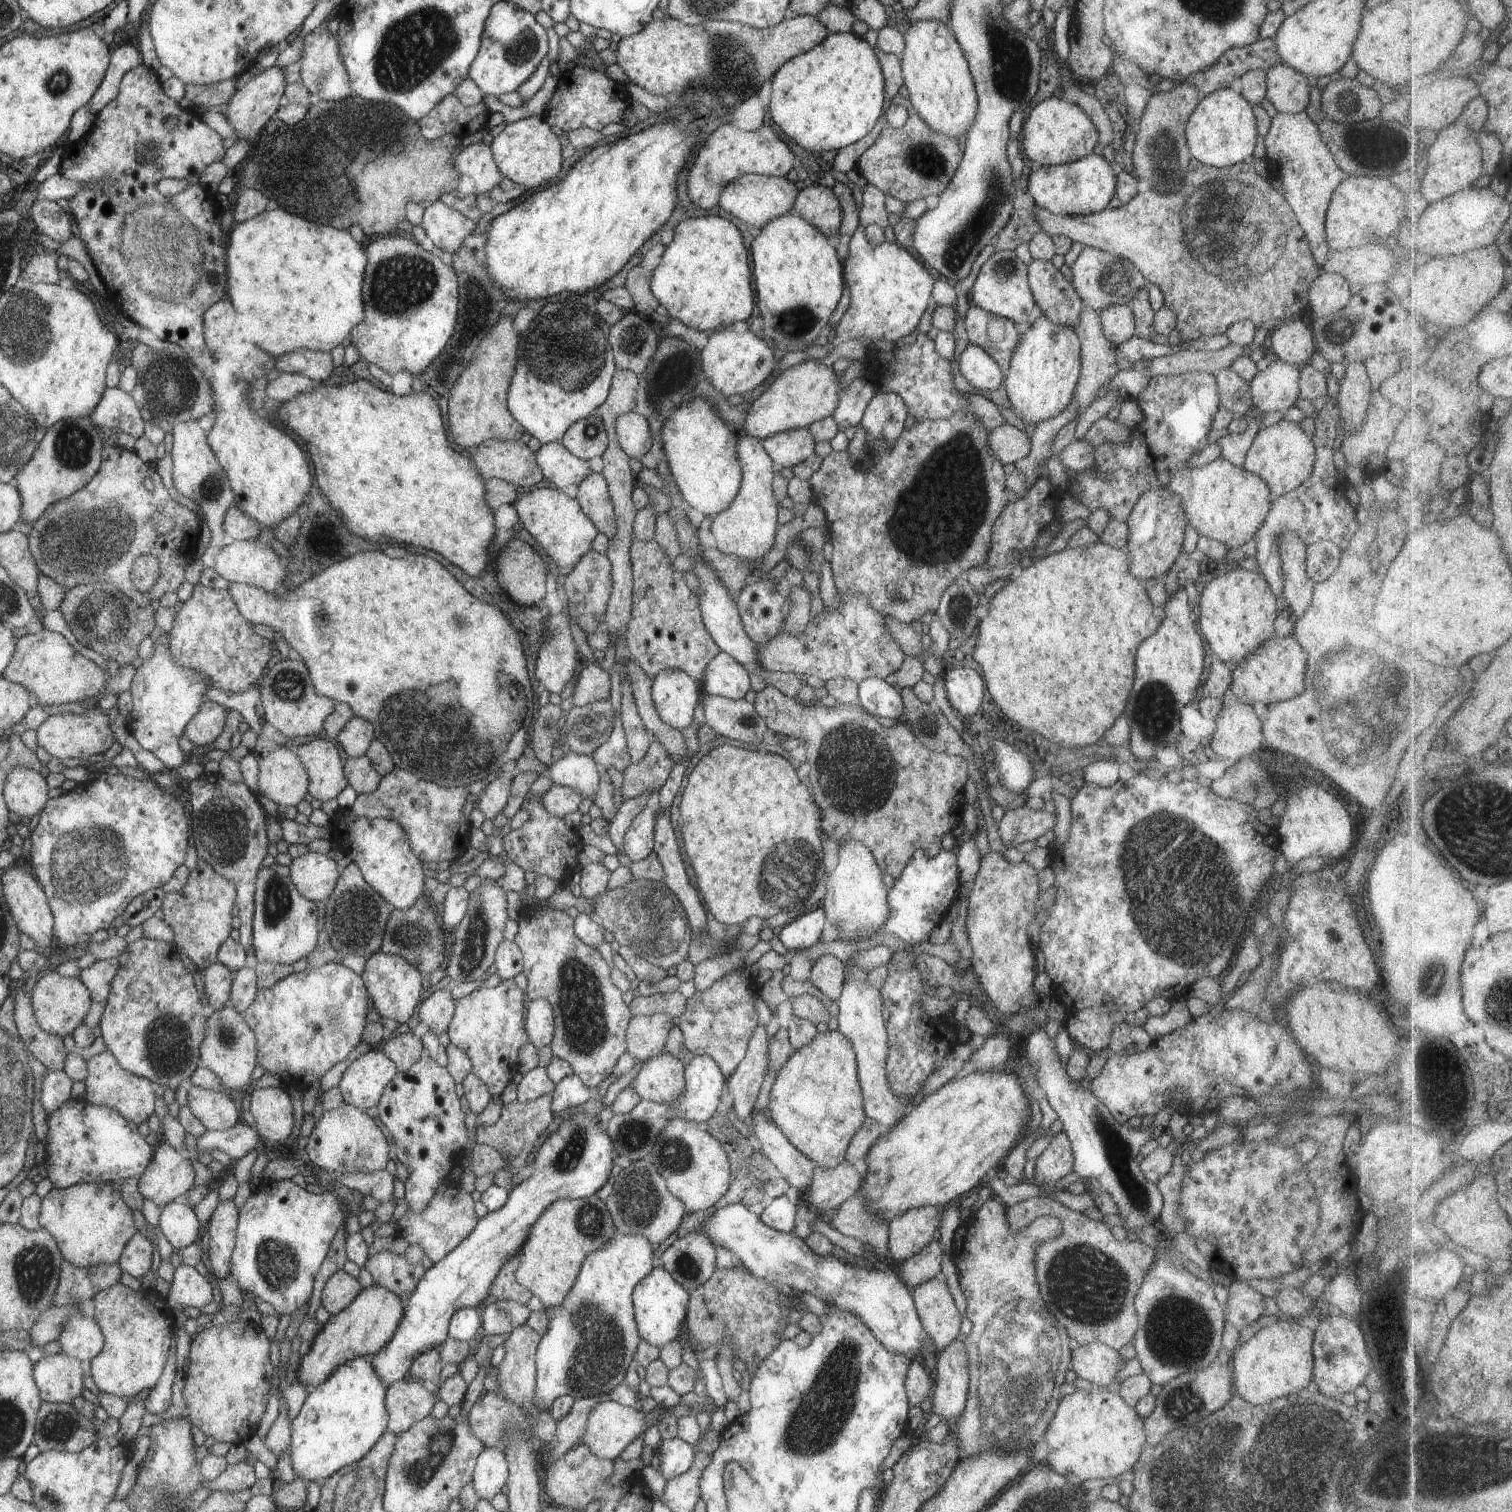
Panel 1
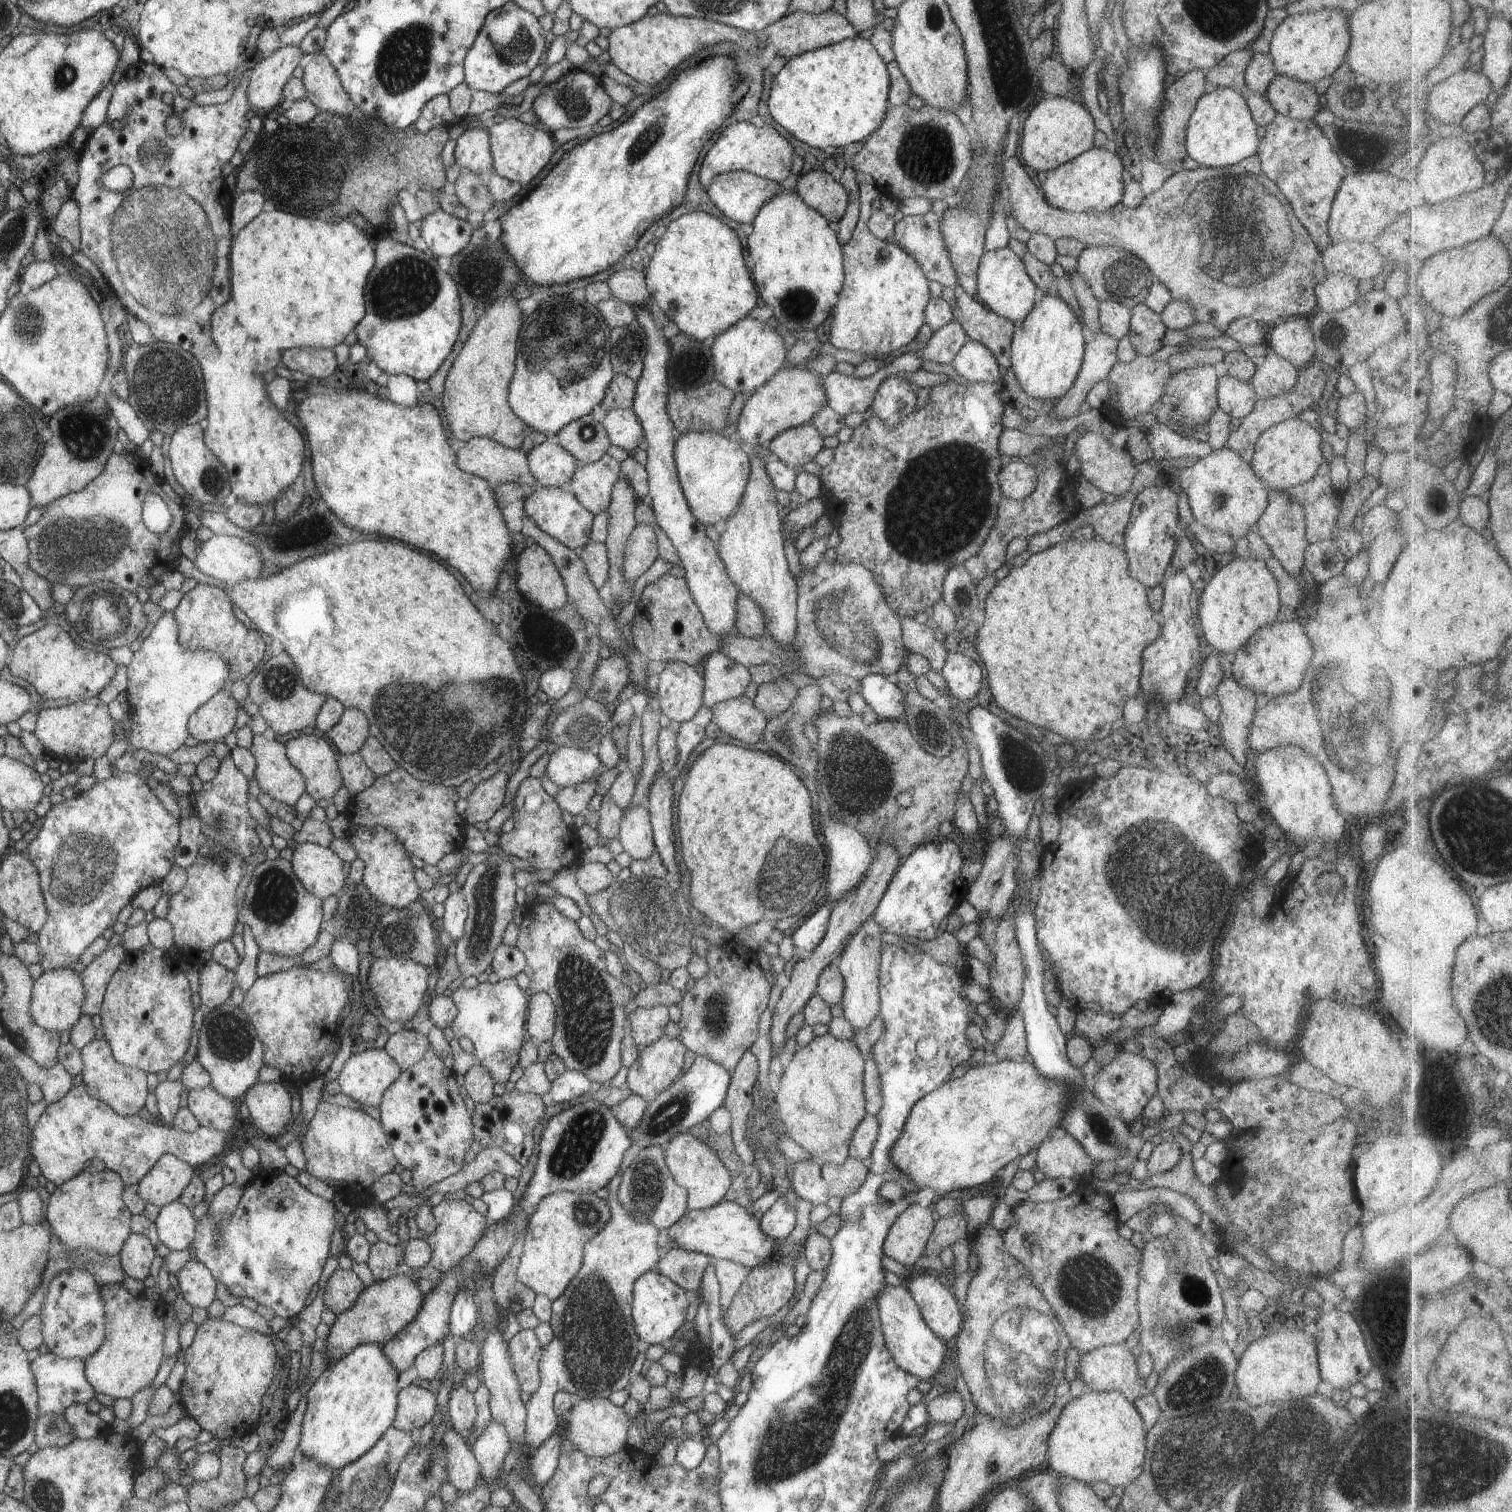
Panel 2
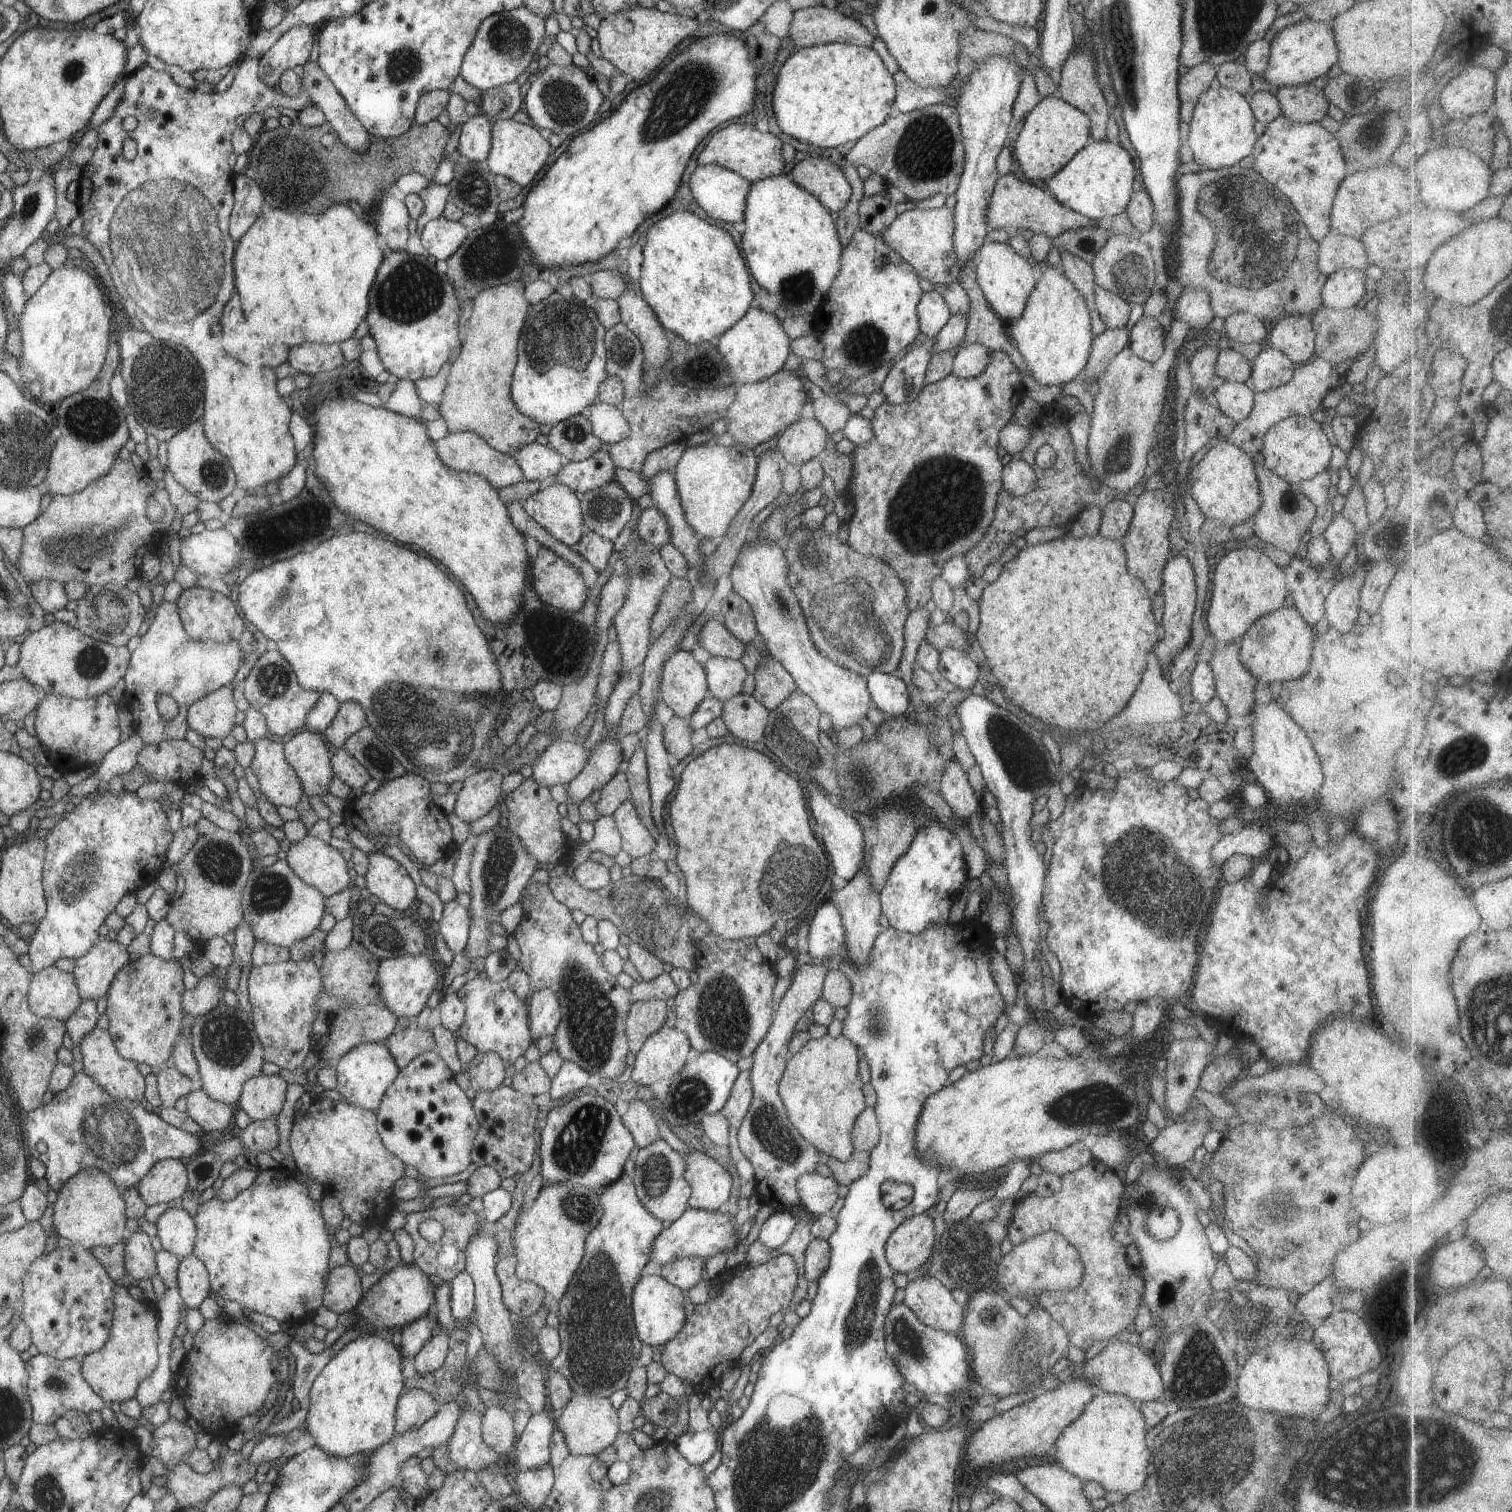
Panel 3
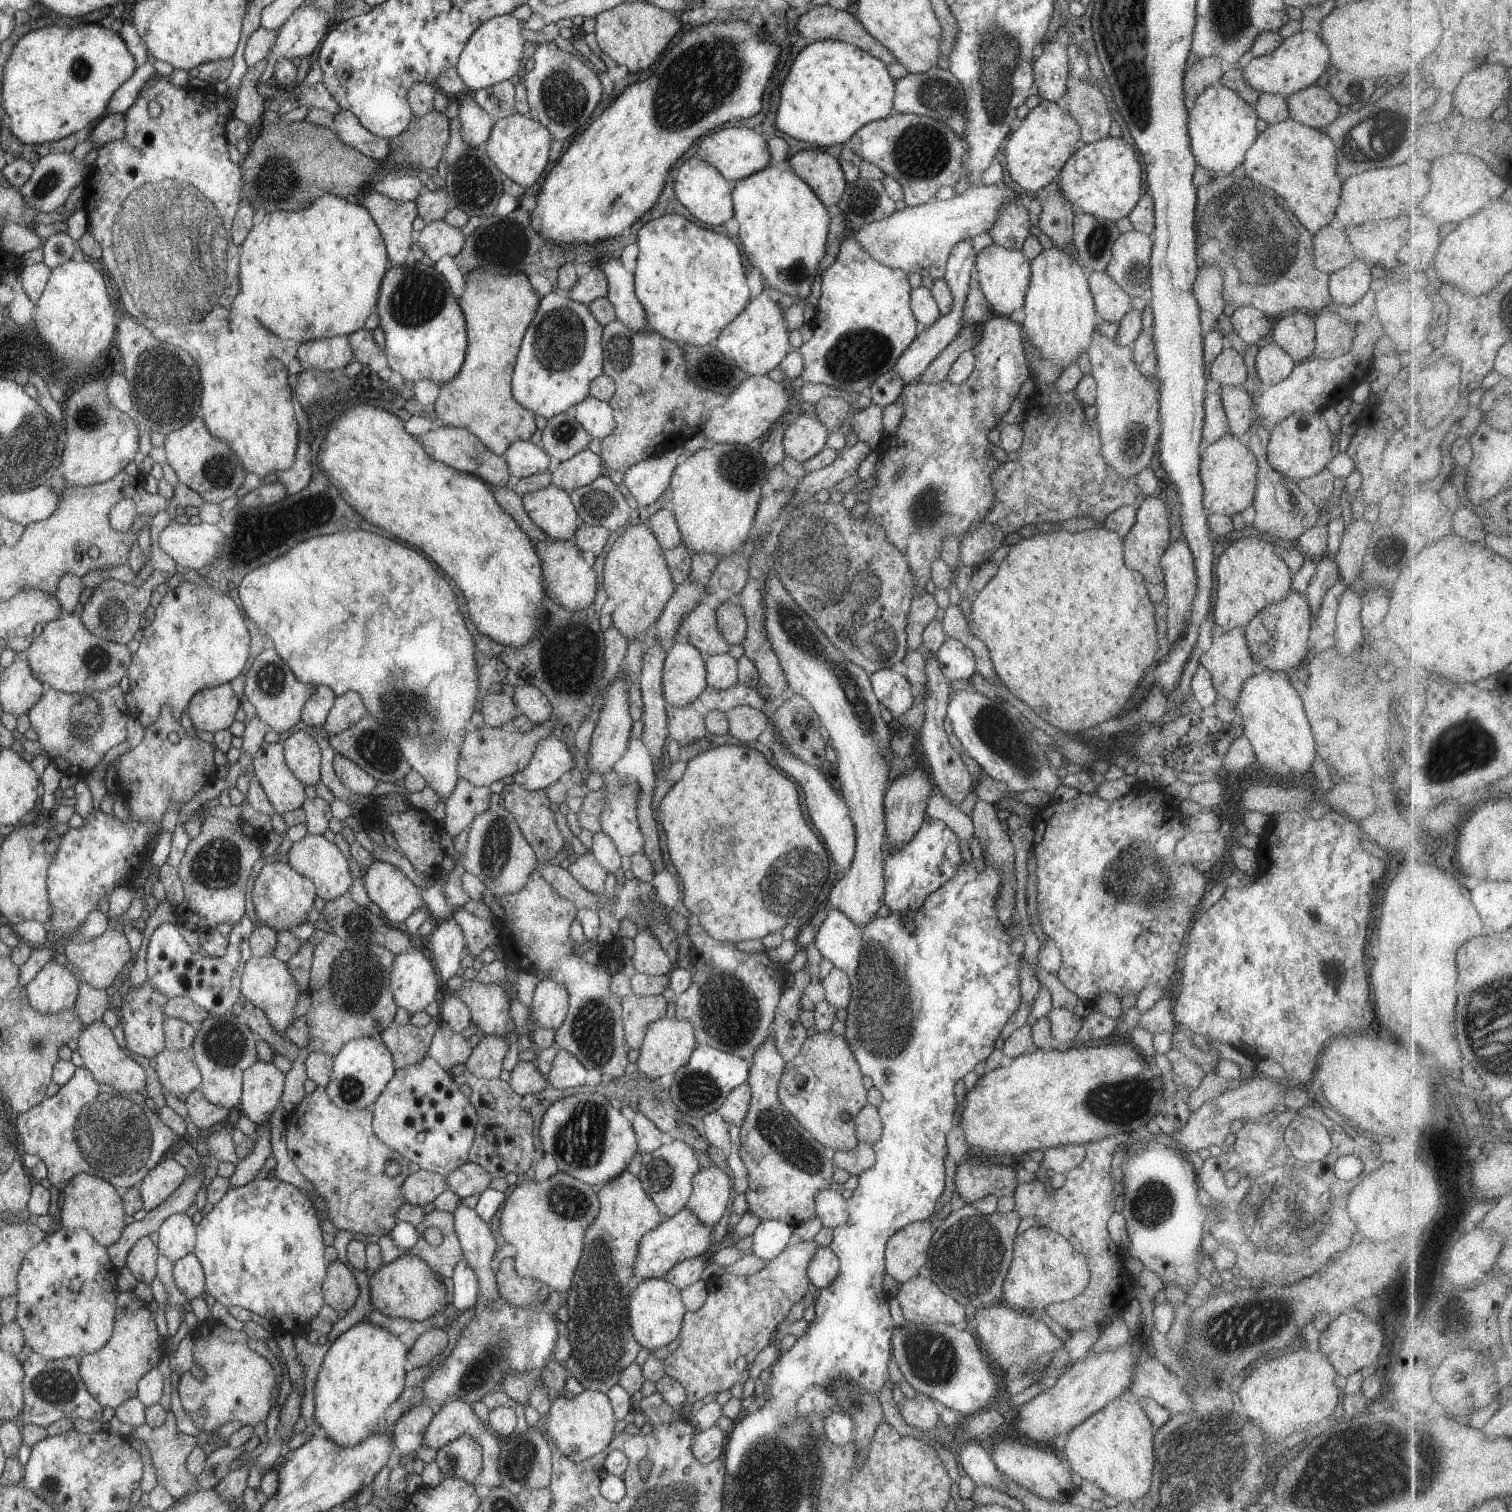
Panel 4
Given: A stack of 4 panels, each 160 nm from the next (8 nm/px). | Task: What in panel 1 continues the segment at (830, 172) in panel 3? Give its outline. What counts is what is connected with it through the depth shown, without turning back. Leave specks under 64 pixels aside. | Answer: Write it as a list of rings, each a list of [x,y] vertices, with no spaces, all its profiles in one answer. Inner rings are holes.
[[[808,183],[807,188],[797,194],[793,210],[823,232],[827,239],[839,233],[841,206],[832,189]]]

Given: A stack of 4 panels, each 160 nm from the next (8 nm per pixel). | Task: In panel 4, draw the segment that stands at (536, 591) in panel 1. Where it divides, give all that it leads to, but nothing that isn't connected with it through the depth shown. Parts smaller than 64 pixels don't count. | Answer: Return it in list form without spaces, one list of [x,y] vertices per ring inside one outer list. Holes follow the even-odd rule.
[[[543,540],[536,544],[543,562],[543,579],[547,588],[547,597],[559,606],[570,611],[588,609],[595,603],[598,592],[597,574],[582,557],[582,551],[573,540]]]

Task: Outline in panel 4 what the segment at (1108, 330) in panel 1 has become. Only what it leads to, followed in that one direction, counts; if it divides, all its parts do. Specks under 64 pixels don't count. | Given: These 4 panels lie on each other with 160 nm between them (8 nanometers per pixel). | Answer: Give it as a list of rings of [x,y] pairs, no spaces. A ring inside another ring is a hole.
[[[1106,272],[1088,273],[1088,284],[1098,317],[1110,323],[1122,321],[1130,311],[1132,300],[1106,275]]]

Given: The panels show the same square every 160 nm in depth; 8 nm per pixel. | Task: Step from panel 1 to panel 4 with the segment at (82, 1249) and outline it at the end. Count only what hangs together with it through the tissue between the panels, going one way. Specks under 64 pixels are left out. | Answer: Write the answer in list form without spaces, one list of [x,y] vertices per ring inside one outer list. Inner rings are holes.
[[[87,1173],[74,1176],[64,1188],[64,1206],[60,1212],[60,1225],[68,1230],[90,1231],[99,1243],[108,1248],[121,1238],[124,1229],[124,1208],[116,1188],[106,1179]]]

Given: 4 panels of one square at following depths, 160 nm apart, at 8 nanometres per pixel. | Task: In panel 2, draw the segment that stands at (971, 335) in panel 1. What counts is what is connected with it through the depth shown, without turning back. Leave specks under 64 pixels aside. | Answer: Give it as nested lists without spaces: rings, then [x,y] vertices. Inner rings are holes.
[[[956,284],[954,288],[958,300],[953,309],[954,320],[960,323],[970,341],[981,342],[1002,368],[1010,368],[1014,323],[986,308],[961,285]]]

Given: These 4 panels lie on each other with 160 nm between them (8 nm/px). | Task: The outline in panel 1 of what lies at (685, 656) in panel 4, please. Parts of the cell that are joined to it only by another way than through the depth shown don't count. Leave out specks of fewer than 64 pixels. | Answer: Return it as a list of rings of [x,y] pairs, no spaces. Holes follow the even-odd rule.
[[[666,669],[652,679],[651,697],[658,716],[675,729],[690,726],[703,697],[700,685],[681,670]]]

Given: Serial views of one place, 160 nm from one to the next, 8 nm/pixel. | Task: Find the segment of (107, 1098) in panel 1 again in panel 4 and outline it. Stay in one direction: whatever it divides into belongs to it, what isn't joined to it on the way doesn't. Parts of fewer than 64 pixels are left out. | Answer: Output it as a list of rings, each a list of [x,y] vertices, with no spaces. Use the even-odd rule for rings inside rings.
[[[101,1020],[86,1026],[86,1029],[78,1038],[78,1053],[84,1059],[83,1067],[94,1076],[96,1080],[103,1084],[110,1084],[120,1094],[143,1093],[146,1089],[146,1072],[140,1068],[128,1054],[120,1048],[116,1038],[112,1036],[112,1030]]]

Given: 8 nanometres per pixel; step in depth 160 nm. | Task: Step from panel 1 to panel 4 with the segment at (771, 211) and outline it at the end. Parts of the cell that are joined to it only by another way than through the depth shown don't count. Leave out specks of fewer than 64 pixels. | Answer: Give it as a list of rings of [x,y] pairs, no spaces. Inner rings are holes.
[[[695,155],[686,160],[678,172],[676,172],[676,182],[674,192],[678,202],[696,217],[700,222],[708,226],[724,225],[734,217],[732,204],[732,188],[734,183],[726,180],[714,166],[707,164],[704,160]]]

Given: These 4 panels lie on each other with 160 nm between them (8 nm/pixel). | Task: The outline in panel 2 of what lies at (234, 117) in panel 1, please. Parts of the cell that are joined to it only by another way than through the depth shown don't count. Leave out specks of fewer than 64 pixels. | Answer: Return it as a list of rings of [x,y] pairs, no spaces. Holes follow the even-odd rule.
[[[286,45],[268,58],[252,64],[247,74],[250,78],[247,94],[255,114],[278,108],[282,100],[282,88],[293,77],[292,72],[303,56],[299,46]]]

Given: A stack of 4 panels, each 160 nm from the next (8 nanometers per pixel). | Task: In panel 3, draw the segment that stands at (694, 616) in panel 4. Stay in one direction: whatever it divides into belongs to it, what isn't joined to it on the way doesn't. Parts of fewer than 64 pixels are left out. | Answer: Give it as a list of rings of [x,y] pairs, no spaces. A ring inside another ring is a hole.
[[[715,619],[703,626],[699,637],[701,646],[708,650],[712,657],[726,657],[740,661],[745,655],[746,644]]]

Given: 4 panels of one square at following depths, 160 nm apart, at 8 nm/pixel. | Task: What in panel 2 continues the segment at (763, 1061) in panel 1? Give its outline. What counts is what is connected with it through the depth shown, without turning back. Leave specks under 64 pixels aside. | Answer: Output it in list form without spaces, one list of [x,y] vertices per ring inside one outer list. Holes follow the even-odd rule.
[[[748,1049],[731,1072],[731,1081],[725,1096],[724,1106],[731,1114],[731,1135],[735,1150],[743,1164],[754,1163],[758,1156],[749,1143],[747,1124],[754,1111],[754,1090],[758,1082],[758,1063]]]

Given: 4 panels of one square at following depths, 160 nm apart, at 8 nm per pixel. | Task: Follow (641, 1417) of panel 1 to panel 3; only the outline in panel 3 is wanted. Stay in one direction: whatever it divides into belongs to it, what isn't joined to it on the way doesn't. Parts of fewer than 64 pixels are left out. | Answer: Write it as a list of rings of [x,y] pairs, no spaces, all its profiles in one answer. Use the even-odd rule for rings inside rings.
[[[573,1394],[570,1402],[556,1415],[556,1426],[565,1439],[565,1446],[572,1456],[596,1456],[616,1441],[619,1430],[617,1410],[608,1397],[594,1397],[588,1394]]]

